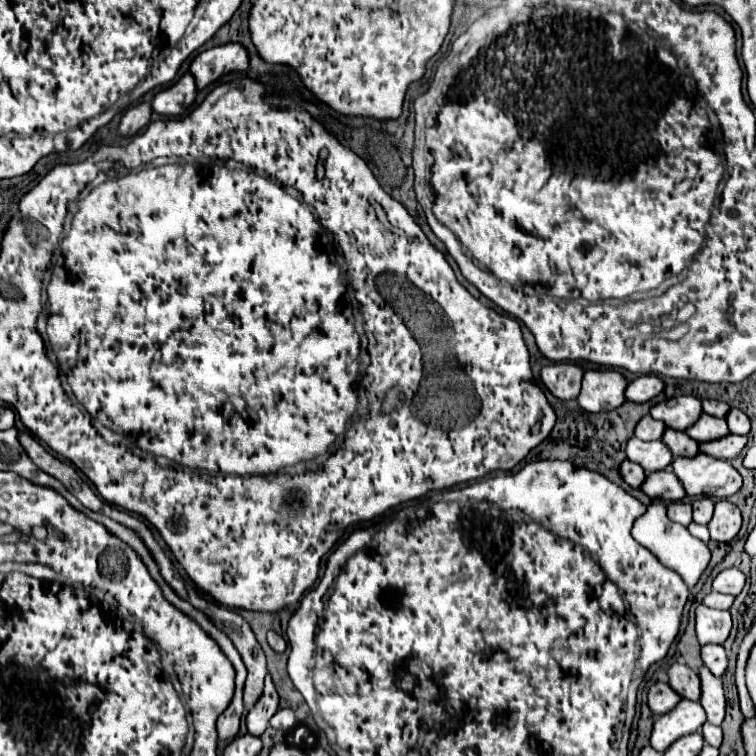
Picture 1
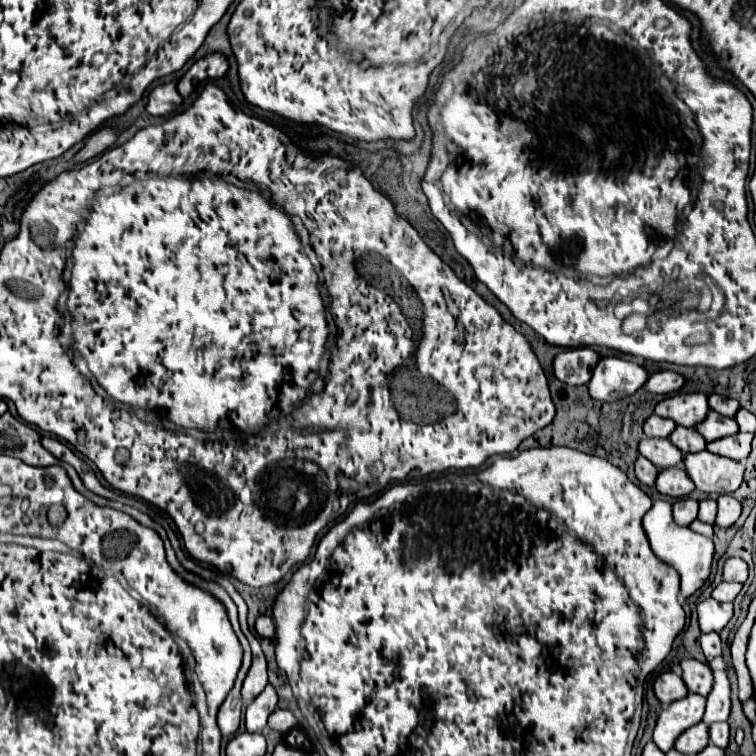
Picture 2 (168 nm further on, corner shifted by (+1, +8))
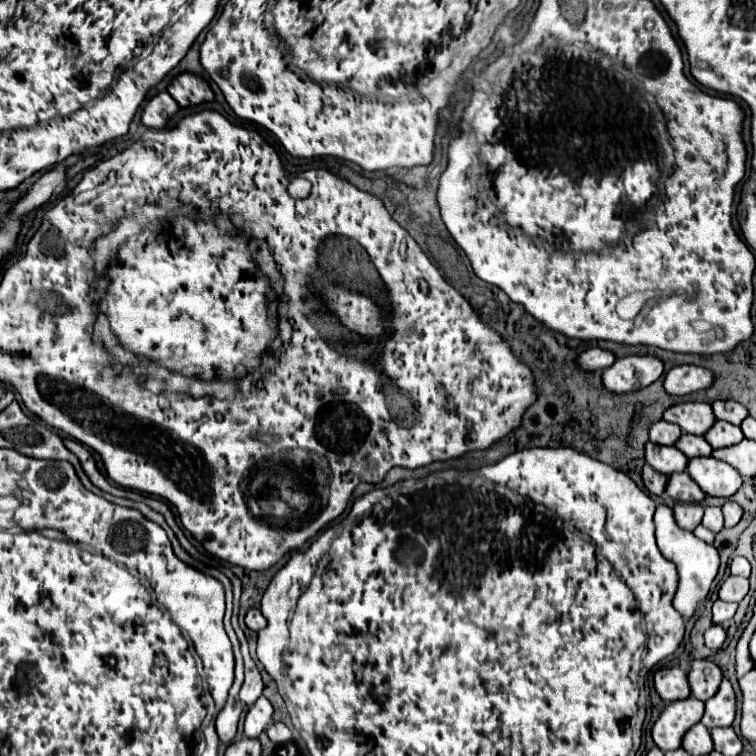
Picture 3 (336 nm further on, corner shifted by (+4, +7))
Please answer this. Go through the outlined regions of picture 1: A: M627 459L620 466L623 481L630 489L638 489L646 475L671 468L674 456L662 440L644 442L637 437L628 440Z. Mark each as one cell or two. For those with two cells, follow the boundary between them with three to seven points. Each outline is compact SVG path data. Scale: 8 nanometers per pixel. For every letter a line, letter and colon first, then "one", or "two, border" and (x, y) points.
A: two, border (627, 459), (638, 463), (645, 475)

